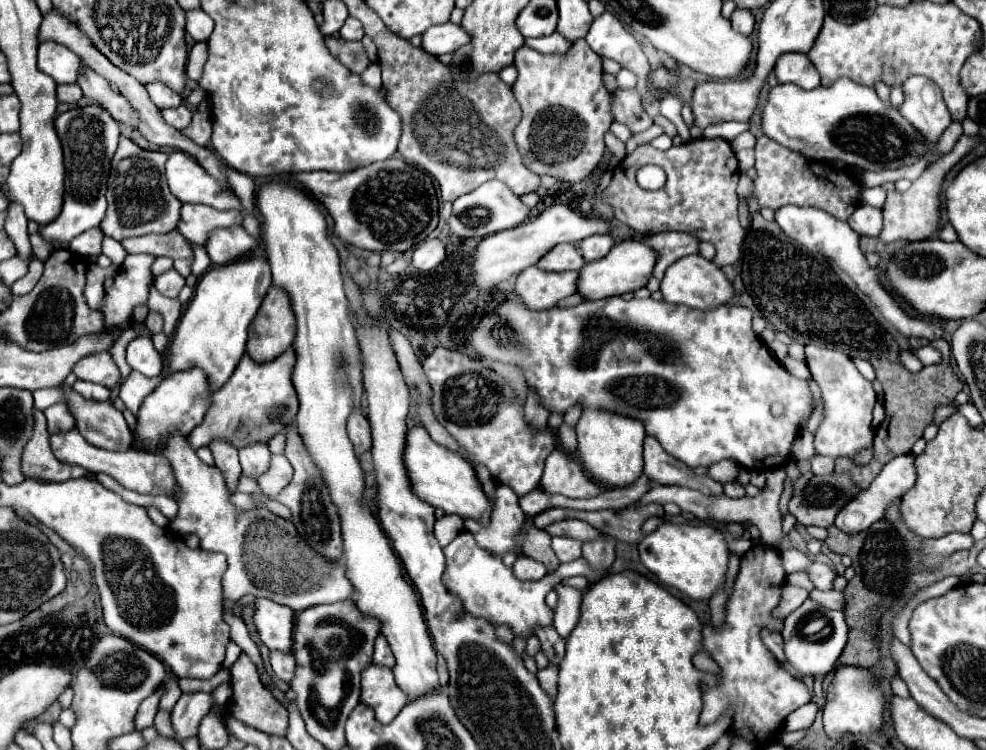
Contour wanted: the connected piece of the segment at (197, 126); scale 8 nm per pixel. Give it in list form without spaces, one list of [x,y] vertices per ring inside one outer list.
[[[195,113],[193,115],[193,123],[191,123],[191,129],[183,129],[183,133],[195,141],[197,145],[203,145],[207,147],[209,141],[211,141],[211,117],[209,115],[203,115],[203,113]]]

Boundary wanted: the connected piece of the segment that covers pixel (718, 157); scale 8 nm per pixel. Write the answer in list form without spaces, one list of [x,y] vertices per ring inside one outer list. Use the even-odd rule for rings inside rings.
[[[695,139],[691,143],[671,147],[669,151],[639,145],[613,171],[613,179],[605,191],[605,197],[613,209],[615,219],[629,225],[639,235],[685,231],[699,237],[701,241],[711,241],[717,247],[713,263],[721,269],[725,265],[737,263],[741,255],[741,243],[745,239],[745,229],[739,225],[737,217],[737,179],[737,159],[725,139]],[[647,163],[659,165],[667,173],[667,183],[663,189],[645,191],[637,185],[635,173]]]

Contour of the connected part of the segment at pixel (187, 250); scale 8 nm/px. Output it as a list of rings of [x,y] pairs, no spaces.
[[[175,229],[165,235],[143,235],[131,237],[121,241],[128,254],[147,253],[147,255],[165,255],[175,261],[175,269],[181,275],[191,273],[191,263],[193,263],[193,251],[185,237]]]

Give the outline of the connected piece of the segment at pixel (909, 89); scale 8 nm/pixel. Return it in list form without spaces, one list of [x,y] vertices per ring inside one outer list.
[[[911,75],[901,87],[905,93],[905,103],[899,107],[901,115],[919,129],[929,143],[937,143],[951,123],[941,89],[923,75]]]

